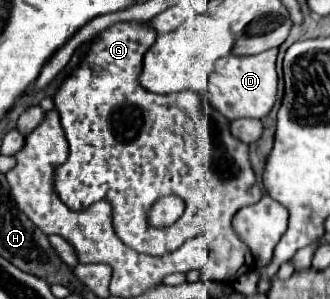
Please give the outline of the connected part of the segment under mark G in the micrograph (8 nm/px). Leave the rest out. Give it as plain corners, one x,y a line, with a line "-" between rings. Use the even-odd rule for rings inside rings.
118,23
106,31
102,31
94,43
92,43
92,49
88,53
88,57
84,57
82,61
82,67
78,67
64,83
62,87
58,89
58,93
54,95
54,105
58,107
60,111
60,123
62,123
62,129
66,133
66,139
68,139
68,147
70,147
70,155
66,159
64,165
60,165
56,169
56,193
58,197
68,205
68,209
88,209
92,207
94,203
98,201
108,201
112,205
112,225
114,225
114,231
116,235
122,239
124,245
132,247
134,251
138,253
146,253
146,255
166,255
166,253
172,253
176,251
182,243
186,243
188,239
194,239
198,235
206,235
208,237
208,247
210,247
210,253
208,253
208,267
204,269
204,283
212,283
212,281
222,281
222,283
234,283
240,275
252,271
252,265
254,265
254,255
250,251
250,247
246,247
246,243
238,237
238,233
234,231
232,227
232,219
234,215
244,207
248,205
248,201
260,201
262,199
262,187
258,185
256,181
256,175
254,175
254,169
250,165
250,147
246,143
242,143
240,139
236,139
234,135
230,135
230,149
220,149
220,159
216,157
216,151
214,151
214,145
210,143
210,135
208,135
208,123
206,123
206,115
204,115
204,107
202,107
202,95
200,93
194,93
194,91
184,91
184,93
172,93
172,95
156,95
148,89
144,89
140,85
140,73
142,73
142,55
146,53
146,49
154,43
156,39
156,33
146,27
144,23
-
182,133
184,133
184,139
188,137
188,147
182,147
-
166,195
178,195
184,199
186,203
186,211
184,215
172,223
170,227
152,227
146,219
146,213
150,211
150,207
156,203
156,199
160,197
166,197

